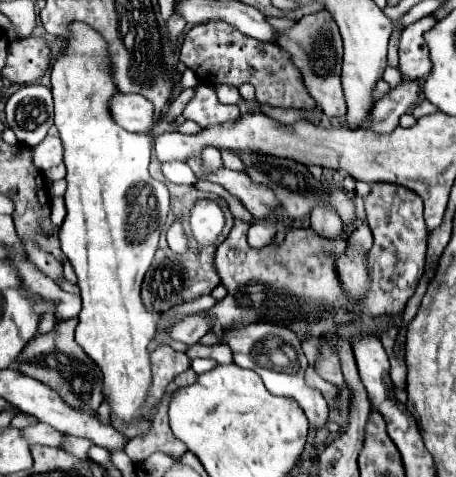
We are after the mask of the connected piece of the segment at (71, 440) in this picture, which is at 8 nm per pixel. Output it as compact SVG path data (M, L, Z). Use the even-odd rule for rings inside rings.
M67 437L67 445L63 447L67 453L71 453L71 455L77 455L77 457L87 457L87 449L91 447L93 443L91 441L87 441L87 439L79 439L79 437Z

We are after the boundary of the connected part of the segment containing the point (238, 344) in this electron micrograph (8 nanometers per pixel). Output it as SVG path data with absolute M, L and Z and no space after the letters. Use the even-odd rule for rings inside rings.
M251 323L245 327L237 327L231 329L227 333L223 333L219 337L221 343L227 343L233 351L233 361L239 367L245 369L253 369L265 383L265 387L273 393L273 395L283 395L283 397L293 397L295 401L299 401L299 405L303 407L307 419L309 419L309 427L311 429L321 429L327 423L329 417L329 407L323 399L323 395L311 387L305 385L303 373L309 367L307 357L301 351L301 339L291 333L285 327L273 325L273 323Z

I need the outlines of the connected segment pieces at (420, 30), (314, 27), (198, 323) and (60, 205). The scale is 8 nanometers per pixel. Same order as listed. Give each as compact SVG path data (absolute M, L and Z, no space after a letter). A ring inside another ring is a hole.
M427 15L403 29L399 47L399 69L403 75L411 79L427 79L427 73L431 73L429 49L423 35L435 25L435 21L435 17Z
M319 11L315 15L305 15L297 21L295 27L279 33L281 49L289 51L293 55L293 63L299 67L305 79L305 87L309 95L319 103L323 113L327 117L343 117L347 111L345 97L341 91L341 61L343 61L343 43L339 35L339 27L335 25L329 11Z
M191 315L173 327L169 331L169 337L185 345L193 345L209 331L209 325L211 325L211 319L207 319L205 315L195 315L195 317Z
M55 197L51 201L51 221L55 225L61 225L65 219L65 203L63 203L63 197Z

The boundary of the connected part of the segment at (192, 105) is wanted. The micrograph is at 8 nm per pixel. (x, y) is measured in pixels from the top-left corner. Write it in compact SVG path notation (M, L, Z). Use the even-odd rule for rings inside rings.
M199 85L195 97L187 103L183 117L199 123L201 127L211 127L223 121L235 121L239 117L239 107L219 103L213 87Z

